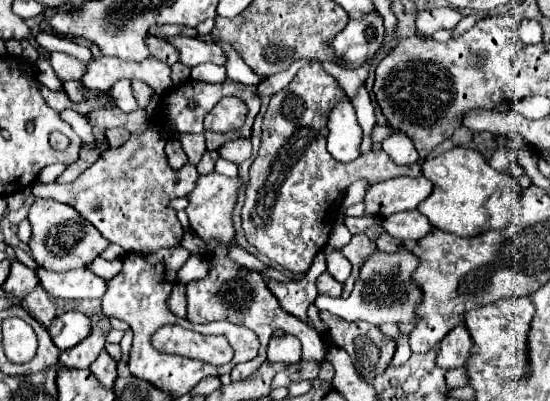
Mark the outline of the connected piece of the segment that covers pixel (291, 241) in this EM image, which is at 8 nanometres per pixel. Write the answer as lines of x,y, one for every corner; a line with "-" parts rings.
319,62
305,64
287,88
271,96
263,120
261,148
249,168
241,212
245,238
273,264
297,276
305,276
315,254
325,248
337,222
339,206
353,182
367,180
377,184
397,176
423,176
421,164
399,166
383,150
371,150
349,164
337,162
325,148
327,116
345,98
345,90

